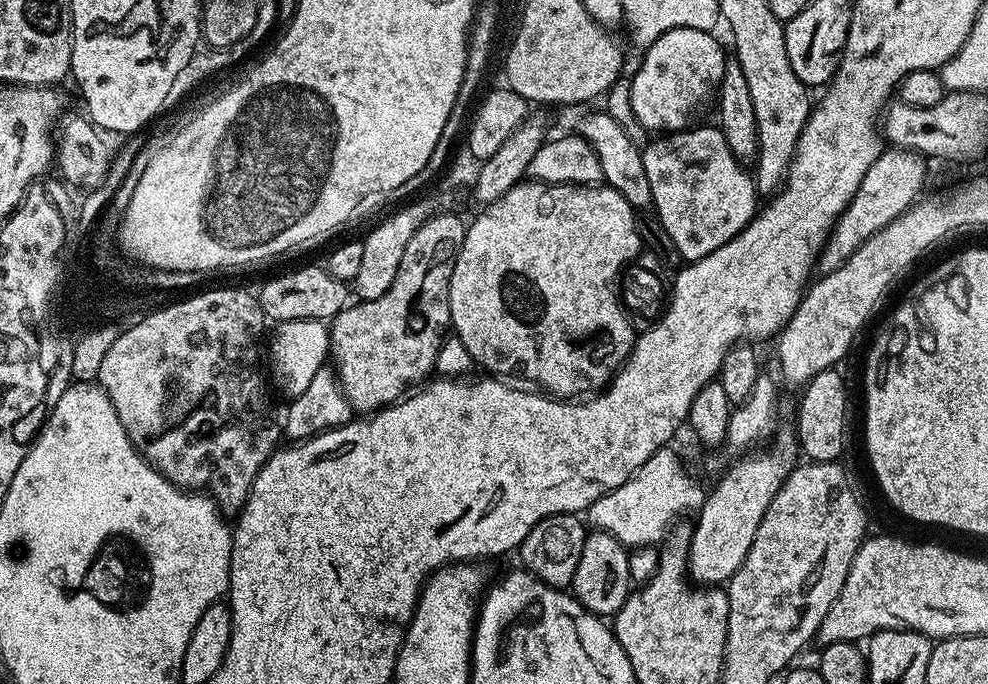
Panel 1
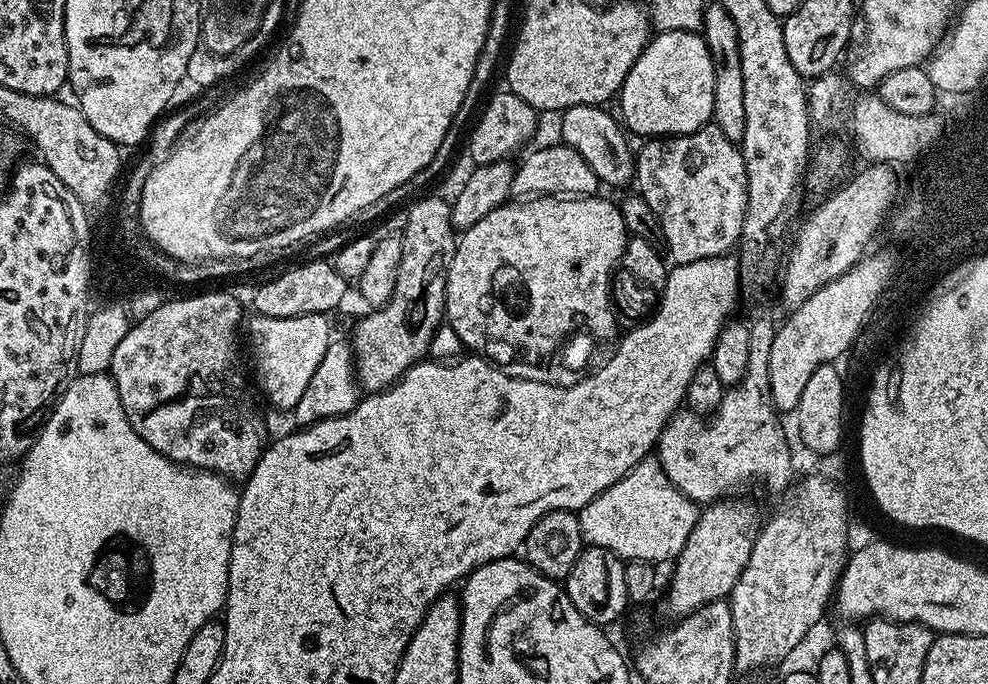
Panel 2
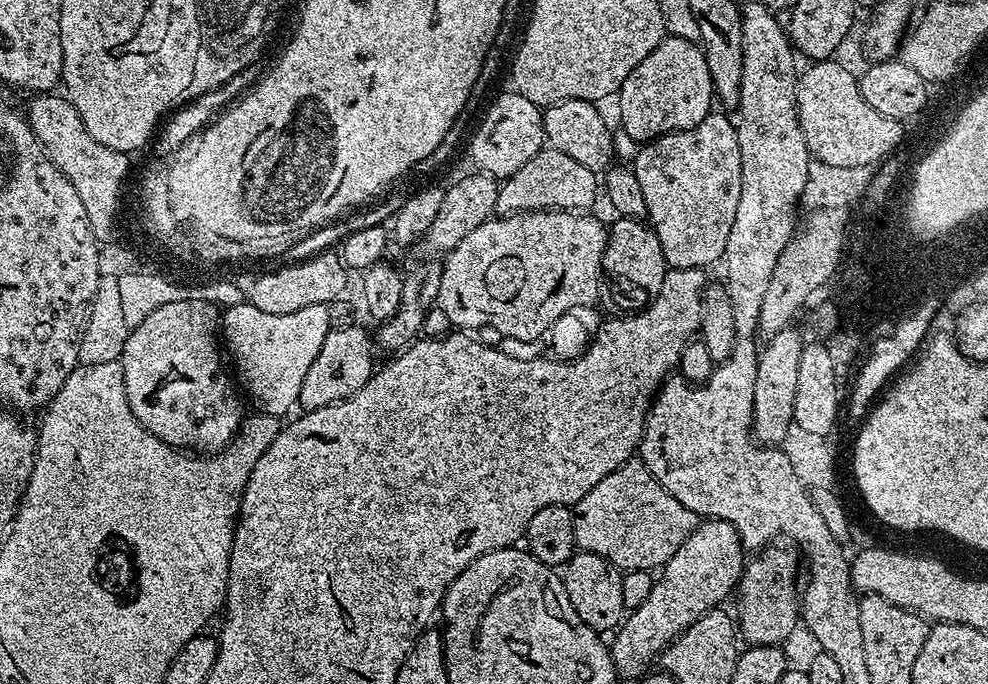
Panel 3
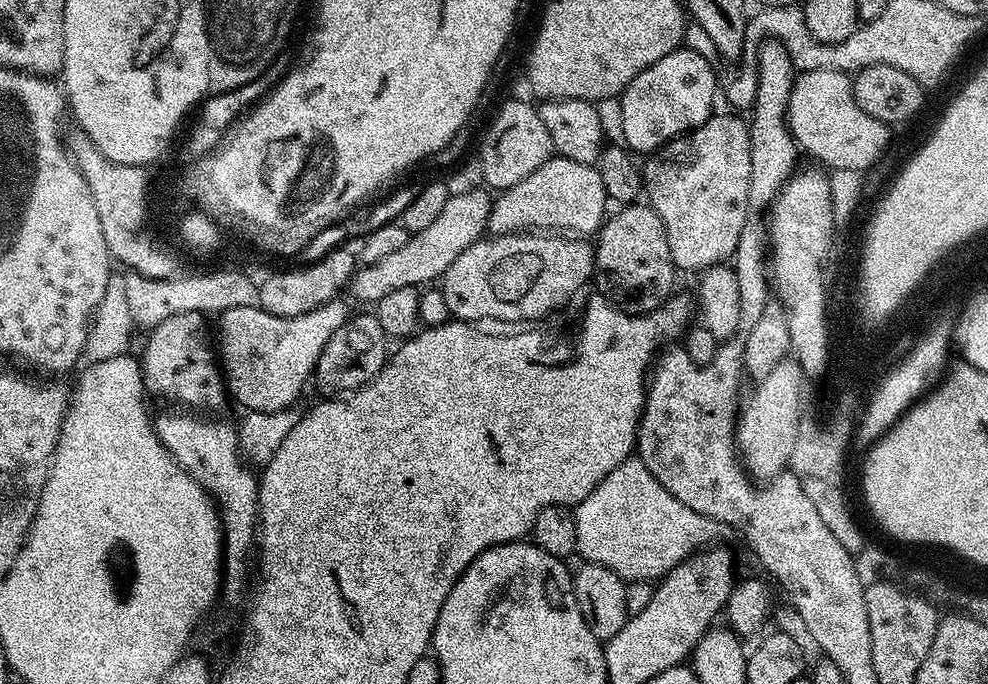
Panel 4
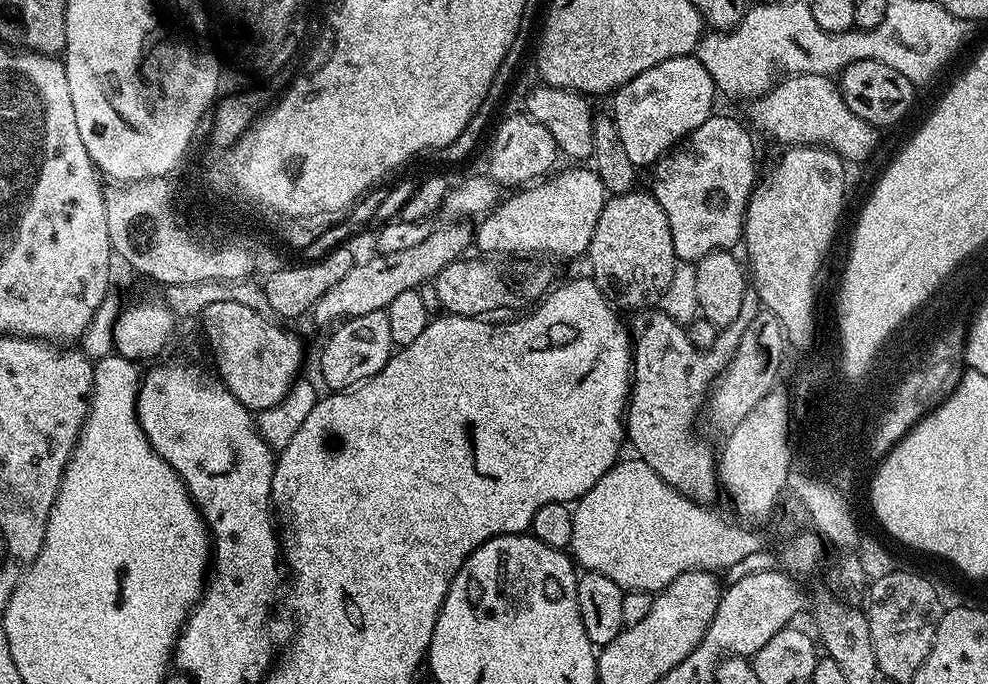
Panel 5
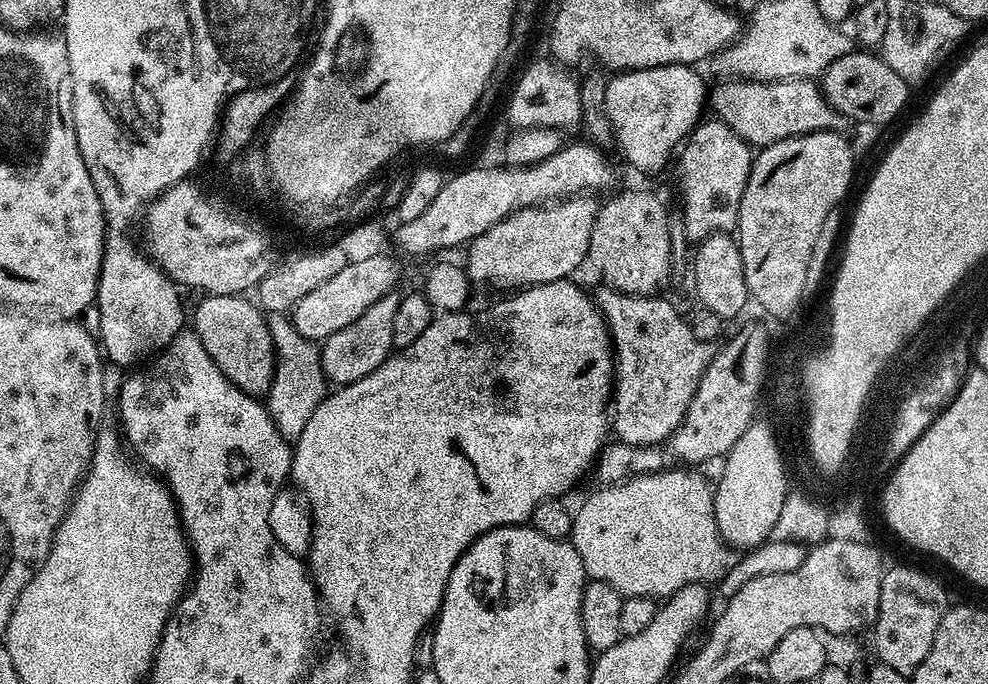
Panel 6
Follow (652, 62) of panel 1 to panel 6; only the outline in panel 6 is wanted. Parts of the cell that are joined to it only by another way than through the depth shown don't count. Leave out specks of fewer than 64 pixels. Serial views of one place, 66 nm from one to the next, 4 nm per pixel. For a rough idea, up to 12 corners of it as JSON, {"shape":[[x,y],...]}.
{"shape":[[690,64],[620,70],[605,108],[619,151],[660,172],[706,112]]}

